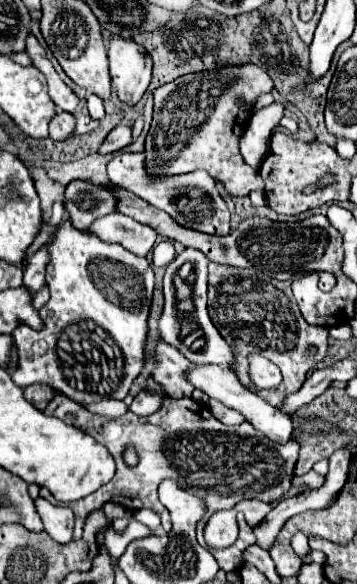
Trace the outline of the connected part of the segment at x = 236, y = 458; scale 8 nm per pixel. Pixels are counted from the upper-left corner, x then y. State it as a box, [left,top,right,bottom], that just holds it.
[45,393,299,539]

